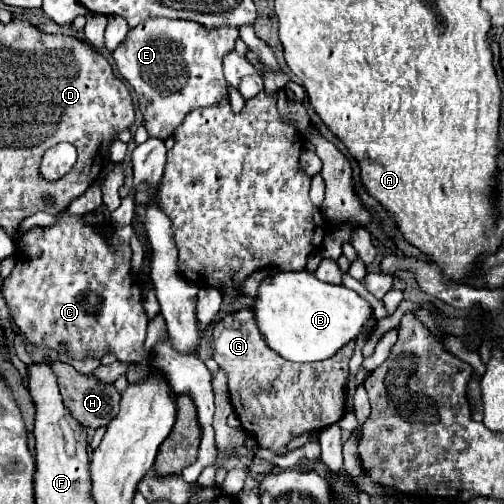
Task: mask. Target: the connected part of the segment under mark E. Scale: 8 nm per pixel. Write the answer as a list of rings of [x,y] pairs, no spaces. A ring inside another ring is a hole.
[[[166,18],[148,20],[128,32],[126,40],[114,50],[114,60],[120,74],[136,90],[144,126],[150,136],[168,140],[186,114],[212,106],[228,96],[222,60],[234,50],[238,38],[238,28],[222,26],[220,30],[208,30],[198,22]]]

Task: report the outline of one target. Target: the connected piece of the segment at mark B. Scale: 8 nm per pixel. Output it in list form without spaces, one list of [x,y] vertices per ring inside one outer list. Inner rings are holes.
[[[278,272],[266,276],[252,304],[258,330],[268,346],[290,362],[318,362],[336,354],[346,342],[356,340],[368,324],[370,304],[354,290],[324,284],[314,272]]]

